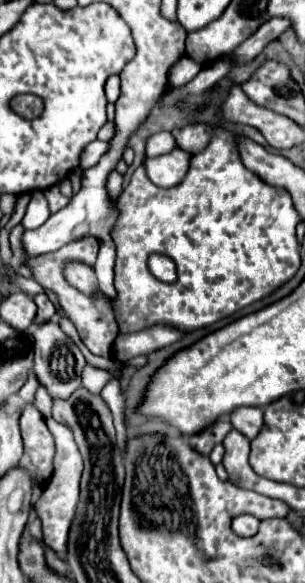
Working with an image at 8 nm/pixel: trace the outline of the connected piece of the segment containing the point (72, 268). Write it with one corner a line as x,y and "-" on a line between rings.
68,264
66,266
66,278
72,286
76,286
84,294
94,294
98,290
98,280
96,280
96,274
90,266

